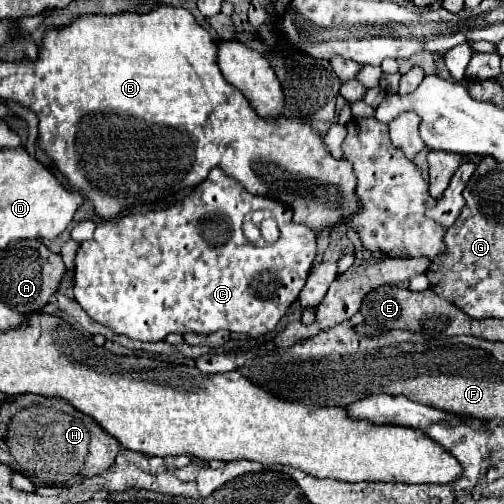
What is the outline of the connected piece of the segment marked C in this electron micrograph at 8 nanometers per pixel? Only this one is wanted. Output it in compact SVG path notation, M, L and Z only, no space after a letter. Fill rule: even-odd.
M212 169L212 171L210 171L210 173L208 173L208 177L206 177L206 181L202 181L202 185L198 185L198 189L194 189L194 191L192 191L192 193L190 193L190 195L186 195L186 197L184 197L184 199L182 199L182 201L176 201L176 203L170 203L170 205L166 205L166 207L162 207L162 208L159 208L159 207L158 207L158 208L156 208L156 207L154 207L154 206L152 206L152 205L151 205L151 206L148 206L148 207L142 207L142 209L141 209L141 210L142 210L142 211L141 211L141 212L137 212L137 213L134 213L134 212L133 212L133 210L134 210L134 209L135 209L135 208L136 208L136 207L134 207L134 208L131 208L131 209L129 209L129 210L127 210L127 211L125 211L125 213L124 213L124 212L123 212L123 213L122 213L122 218L121 218L121 213L120 213L120 215L119 215L119 216L118 216L118 218L116 218L116 219L112 219L112 221L102 221L102 219L100 219L100 221L98 221L98 225L96 225L96 231L94 231L94 237L92 237L92 239L90 239L90 241L82 241L82 243L80 243L80 247L78 247L78 253L76 253L76 269L74 269L74 281L76 281L76 283L74 283L74 299L76 299L76 301L78 301L78 303L80 303L80 305L82 305L82 309L84 309L84 311L86 311L86 313L88 313L88 315L90 315L90 317L92 317L92 319L94 319L94 321L98 321L98 323L102 323L102 325L104 325L104 327L110 327L110 329L112 329L112 331L116 331L116 333L122 333L122 335L128 335L128 337L132 337L132 339L138 339L138 341L162 341L162 339L164 339L164 337L166 337L166 335L168 335L168 333L182 333L182 335L186 335L186 333L216 333L216 331L220 331L220 329L226 329L226 331L236 331L236 333L246 333L246 335L250 335L250 337L262 337L262 335L266 335L266 333L270 333L270 331L272 331L272 329L274 329L274 327L276 327L276 323L278 323L278 321L280 321L280 319L282 319L282 315L284 315L284 313L286 313L286 309L288 309L288 307L290 307L290 305L292 305L292 303L294 303L294 301L296 301L296 299L298 299L298 293L300 293L300 291L302 291L302 287L304 287L304 285L306 285L306 277L308 277L308 273L310 273L310 267L312 267L312 263L314 263L314 259L316 259L316 251L318 251L318 247L316 247L316 235L314 235L314 231L312 231L312 229L310 229L310 227L306 227L306 225L302 225L302 223L294 223L294 221L292 221L292 207L290 207L290 205L286 205L286 203L282 203L282 201L278 201L278 199L272 199L272 197L266 197L266 195L252 195L252 193L248 193L248 191L246 191L246 189L242 189L242 185L238 185L238 181L234 181L234 179L232 179L232 177L226 177L226 173L222 173L222 169ZM258 203L260 203L260 209L266 209L266 211L270 211L270 213L272 213L272 217L274 217L274 219L276 219L276 223L278 223L278 229L280 229L280 237L278 237L278 241L276 241L276 243L272 243L272 245L266 245L266 247L256 247L256 245L254 245L254 243L250 243L250 241L248 241L248 239L246 239L246 237L244 237L244 233L242 233L242 223L244 223L244 217L246 217L246 215L248 215L248 213L252 213L252 211L256 211L256 209L258 209Z

